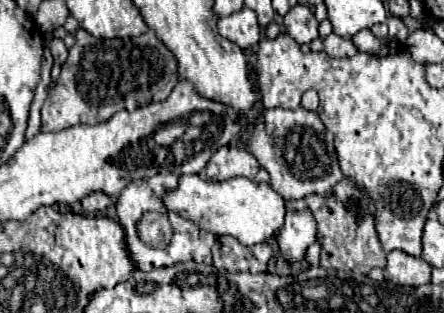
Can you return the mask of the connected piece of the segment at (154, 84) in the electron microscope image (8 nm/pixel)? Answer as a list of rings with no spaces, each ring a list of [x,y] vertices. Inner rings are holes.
[[[78,29],[76,43],[70,49],[66,63],[62,65],[62,73],[56,81],[56,87],[42,107],[42,131],[62,131],[80,123],[98,123],[110,119],[110,115],[114,115],[118,109],[140,107],[150,101],[164,101],[172,93],[176,81],[178,61],[152,29],[128,39],[96,39],[88,35],[84,29]]]

